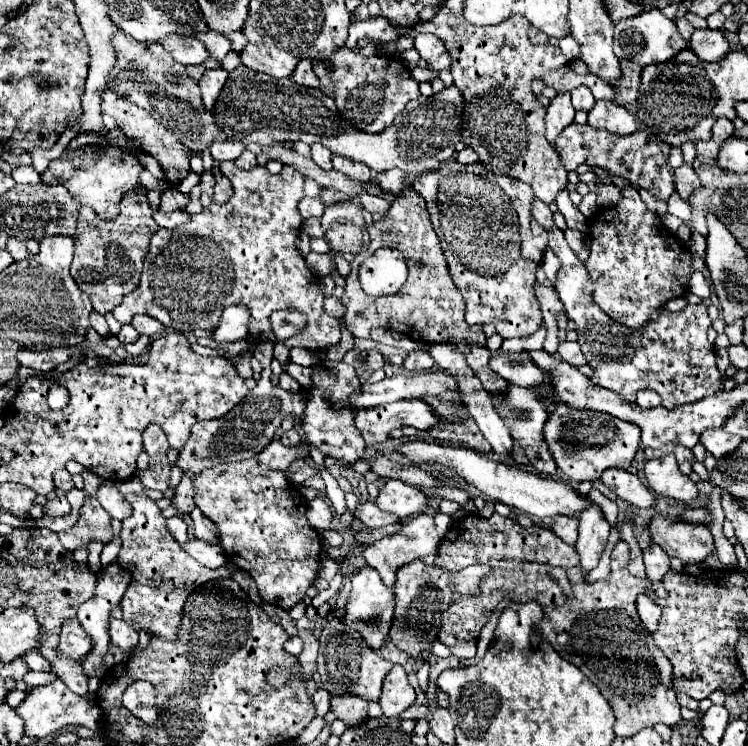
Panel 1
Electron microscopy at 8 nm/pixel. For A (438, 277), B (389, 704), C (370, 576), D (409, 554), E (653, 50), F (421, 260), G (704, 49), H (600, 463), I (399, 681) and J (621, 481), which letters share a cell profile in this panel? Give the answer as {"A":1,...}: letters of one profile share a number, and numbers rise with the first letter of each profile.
{"A":1,"B":2,"C":3,"D":4,"E":5,"F":1,"G":6,"H":7,"I":2,"J":8}

